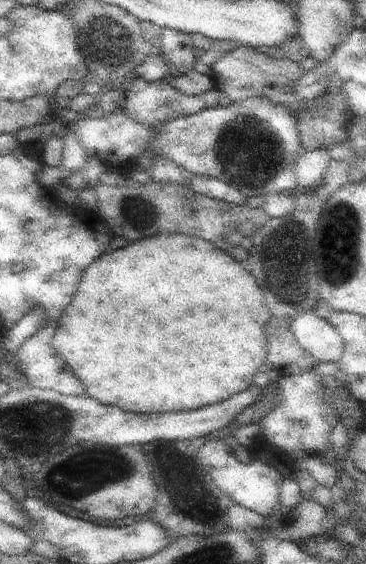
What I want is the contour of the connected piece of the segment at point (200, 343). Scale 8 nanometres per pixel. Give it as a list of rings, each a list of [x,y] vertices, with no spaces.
[[[157,233],[131,242],[130,245],[108,251],[95,259],[82,276],[70,305],[60,317],[59,326],[52,340],[52,347],[66,360],[69,367],[86,385],[86,393],[104,405],[119,407],[125,412],[163,414],[182,410],[197,410],[217,404],[244,392],[253,384],[256,373],[266,367],[268,342],[265,325],[271,318],[270,308],[264,301],[265,295],[256,285],[248,266],[210,241],[188,234]]]

